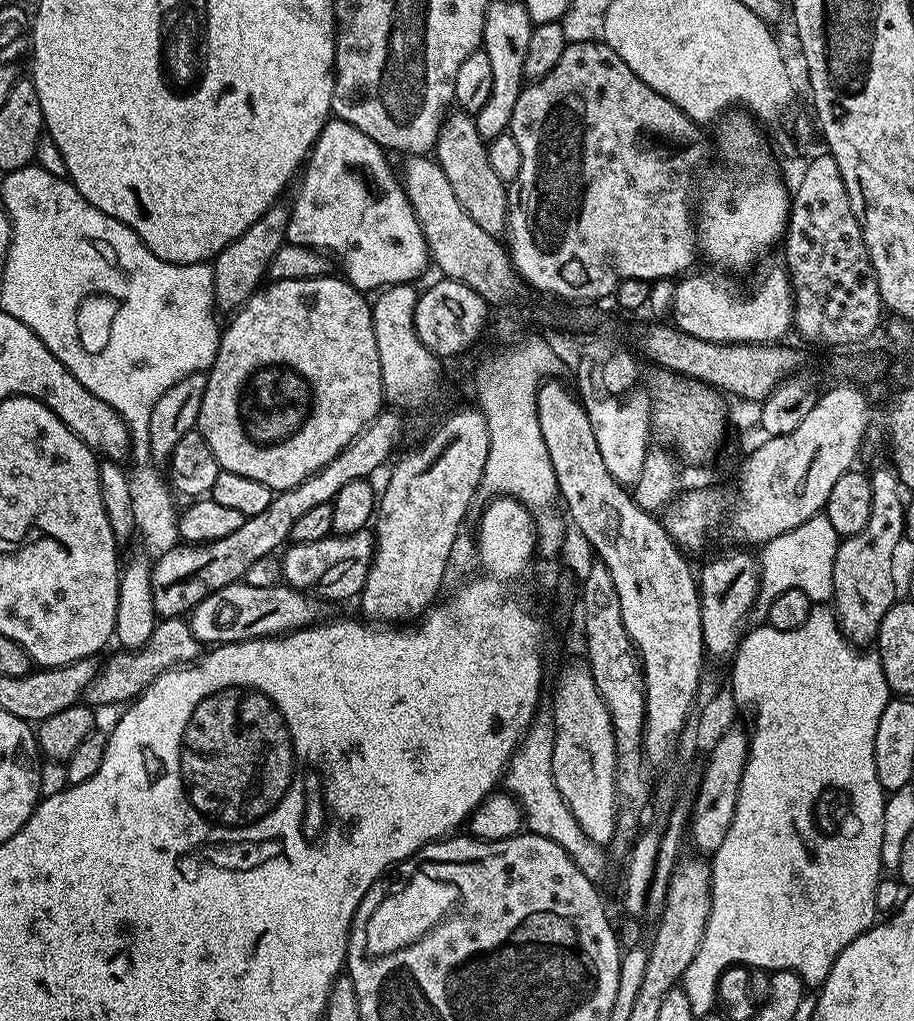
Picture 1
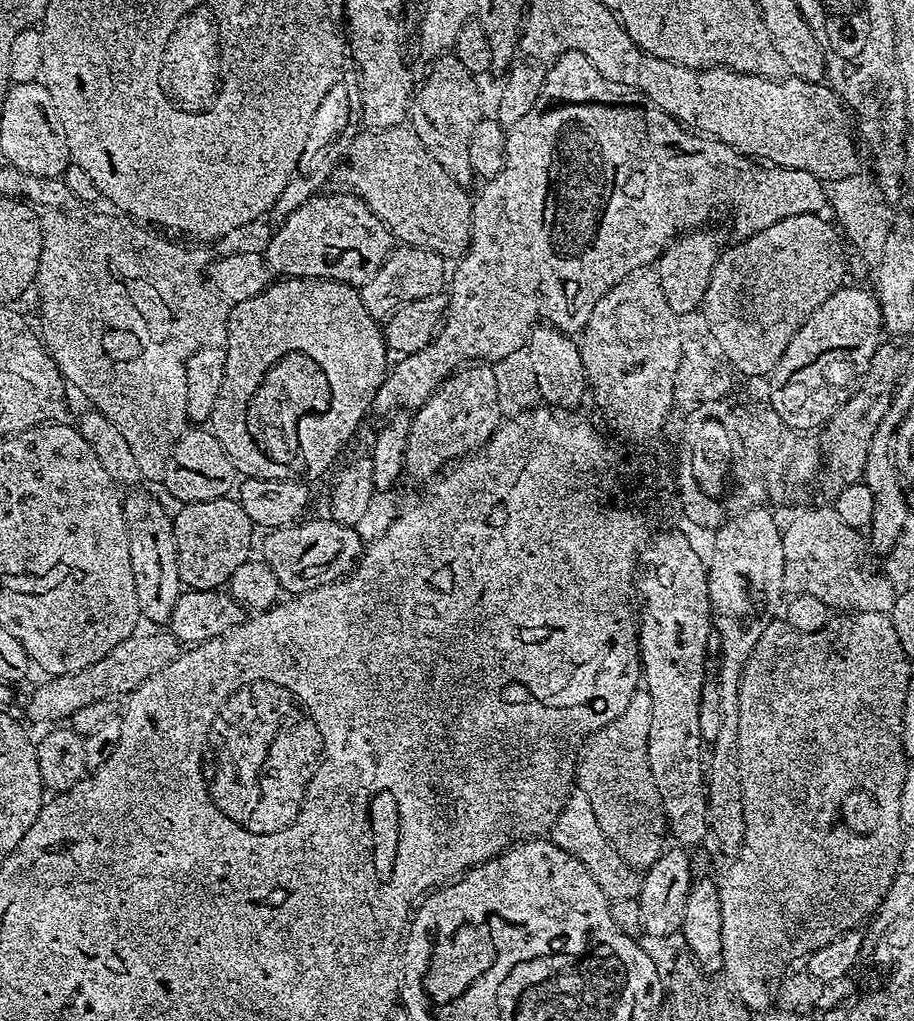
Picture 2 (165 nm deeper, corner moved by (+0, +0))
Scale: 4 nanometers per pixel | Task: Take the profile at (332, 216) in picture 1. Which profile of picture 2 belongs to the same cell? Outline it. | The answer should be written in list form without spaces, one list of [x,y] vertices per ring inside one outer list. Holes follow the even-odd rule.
[[[313,194],[266,241],[262,255],[273,273],[284,278],[336,280],[359,286],[379,273],[394,251],[394,237],[355,194]]]

